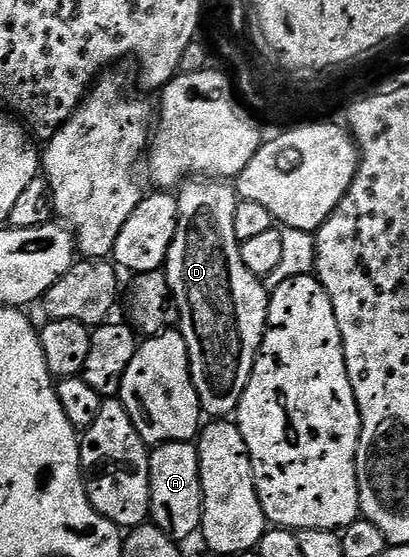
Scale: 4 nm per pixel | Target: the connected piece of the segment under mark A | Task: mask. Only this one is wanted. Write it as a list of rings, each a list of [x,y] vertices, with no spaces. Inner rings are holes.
[[[165,442],[150,450],[150,518],[175,540],[190,538],[202,528],[200,460],[194,442]]]

